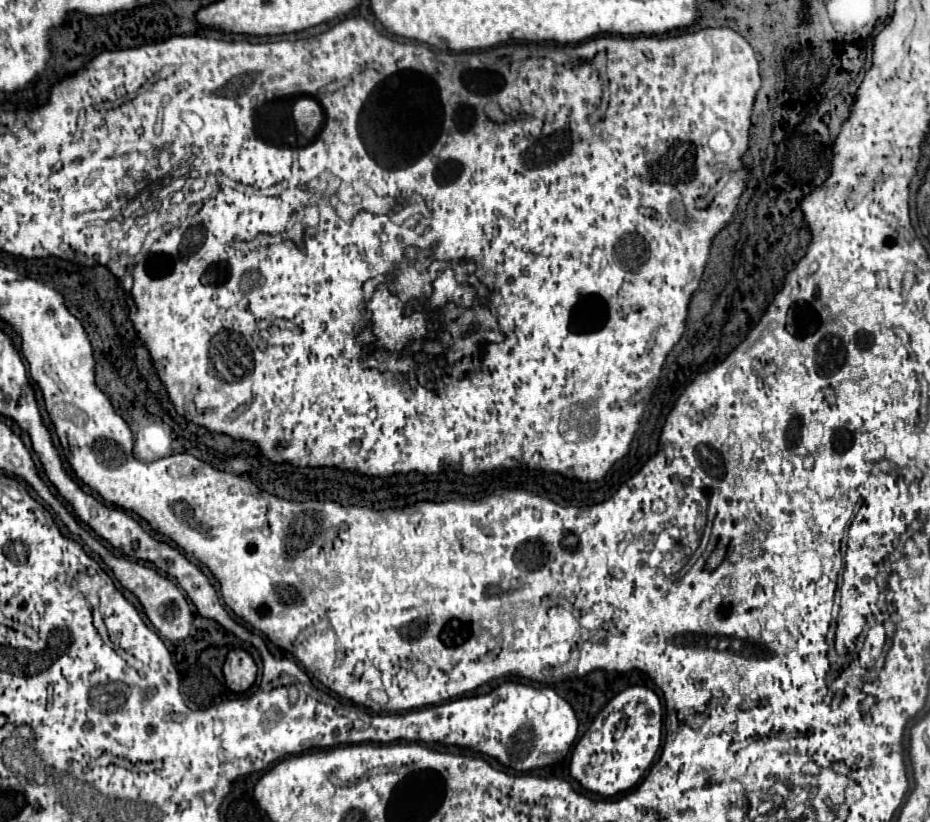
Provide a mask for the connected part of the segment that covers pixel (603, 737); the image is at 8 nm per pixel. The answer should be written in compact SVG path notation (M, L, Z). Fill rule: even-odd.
M629 686L619 694L615 695L603 710L599 712L599 716L595 718L595 722L589 726L589 730L583 734L583 738L577 742L573 754L571 754L571 764L569 764L569 774L589 792L599 794L603 798L621 794L631 790L633 786L639 784L639 780L643 778L643 774L647 772L647 768L651 766L655 754L659 751L663 742L663 705L659 702L657 694L645 686ZM607 713L609 714L609 724L613 724L613 734L611 734L611 742L607 744Z

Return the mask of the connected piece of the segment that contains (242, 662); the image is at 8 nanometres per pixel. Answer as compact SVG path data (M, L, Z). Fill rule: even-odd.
M231 650L223 666L223 676L231 692L243 694L253 686L257 676L257 666L245 650Z

